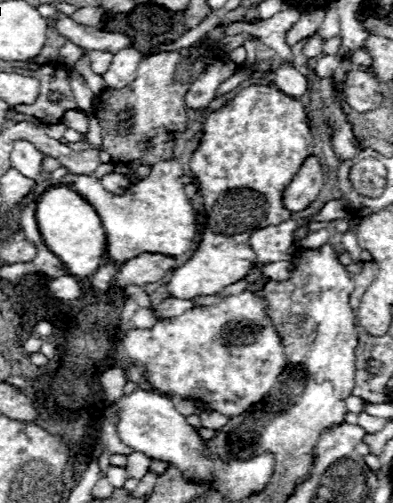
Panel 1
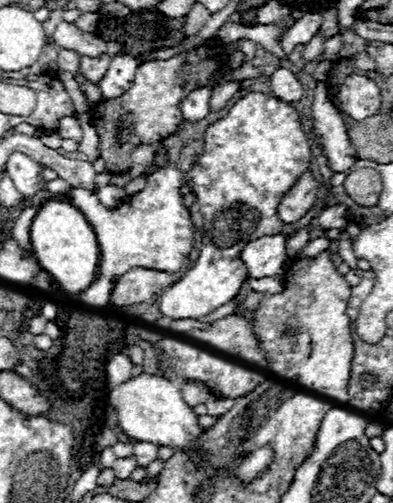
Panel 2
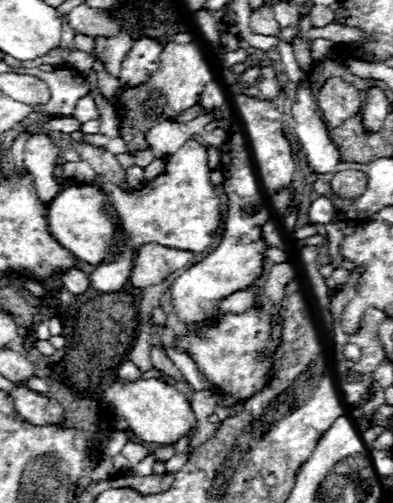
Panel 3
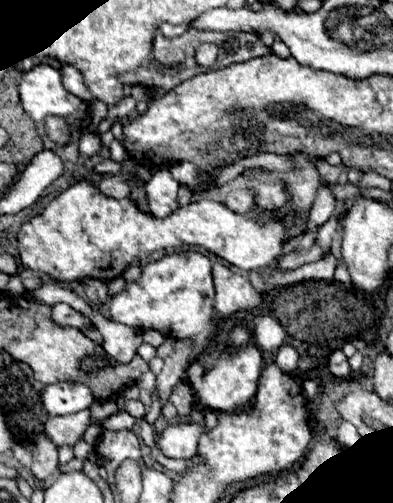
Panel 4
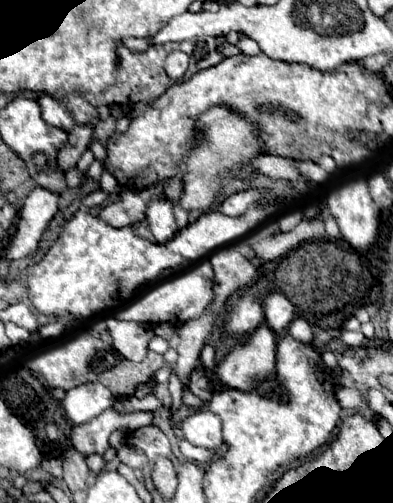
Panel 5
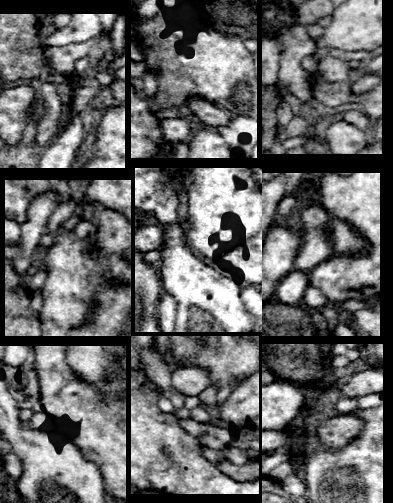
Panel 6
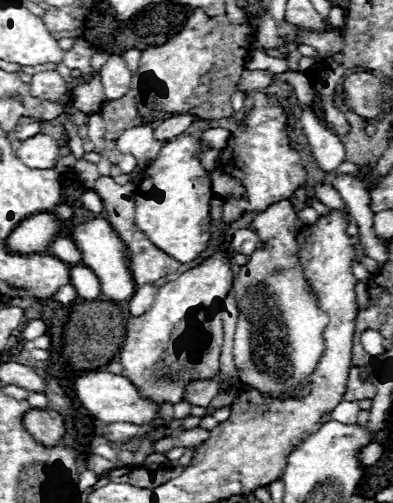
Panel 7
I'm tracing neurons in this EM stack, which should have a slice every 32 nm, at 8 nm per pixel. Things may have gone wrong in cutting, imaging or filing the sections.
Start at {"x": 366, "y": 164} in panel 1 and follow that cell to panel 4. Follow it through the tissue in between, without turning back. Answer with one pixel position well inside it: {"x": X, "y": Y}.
{"x": 57, "y": 129}

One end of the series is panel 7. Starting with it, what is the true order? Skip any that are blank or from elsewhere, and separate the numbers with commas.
7, 6, 5, 4, 3, 2, 1

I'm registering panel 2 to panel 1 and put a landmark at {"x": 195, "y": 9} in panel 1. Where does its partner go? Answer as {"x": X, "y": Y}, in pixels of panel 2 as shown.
{"x": 193, "y": 15}

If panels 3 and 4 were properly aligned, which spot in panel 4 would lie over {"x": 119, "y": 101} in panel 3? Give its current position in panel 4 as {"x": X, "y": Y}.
{"x": 106, "y": 398}

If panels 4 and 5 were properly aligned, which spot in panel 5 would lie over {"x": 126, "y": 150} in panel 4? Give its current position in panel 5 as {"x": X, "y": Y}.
{"x": 115, "y": 176}

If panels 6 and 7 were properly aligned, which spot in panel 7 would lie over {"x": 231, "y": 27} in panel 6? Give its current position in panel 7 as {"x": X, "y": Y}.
{"x": 155, "y": 37}

